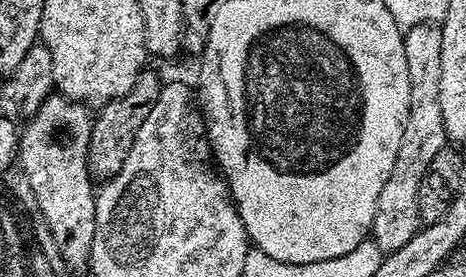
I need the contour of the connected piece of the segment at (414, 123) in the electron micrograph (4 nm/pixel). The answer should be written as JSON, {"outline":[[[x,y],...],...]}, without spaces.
{"outline":[[[426,22],[406,31],[405,64],[409,64],[409,120],[401,148],[397,148],[397,164],[377,196],[377,212],[371,225],[370,237],[380,250],[390,252],[401,248],[421,227],[419,220],[419,189],[421,180],[437,152],[448,145],[445,120],[441,120],[441,32],[439,26]]]}

